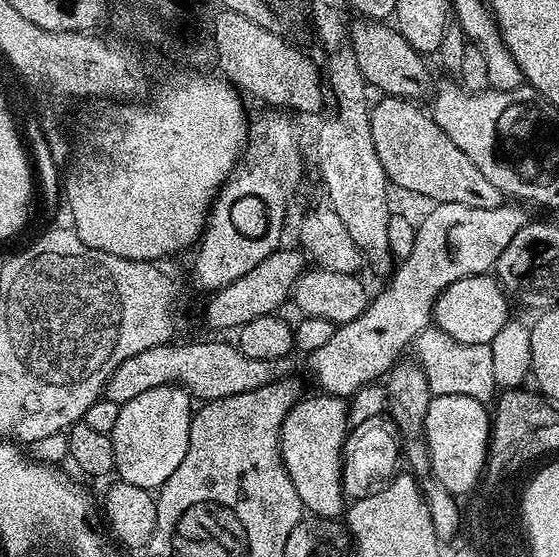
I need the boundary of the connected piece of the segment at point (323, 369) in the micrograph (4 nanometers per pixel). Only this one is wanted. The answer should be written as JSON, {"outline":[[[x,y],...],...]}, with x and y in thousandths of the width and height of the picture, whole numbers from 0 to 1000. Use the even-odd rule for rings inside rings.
{"outline":[[[784,364],[760,395],[746,402],[742,442],[725,465],[708,474],[707,485],[694,503],[696,512],[682,524],[669,528],[660,539],[660,553],[635,576],[608,582],[592,598],[592,612],[572,627],[551,632],[553,666],[569,688],[572,700],[583,709],[605,709],[623,718],[644,695],[658,695],[701,666],[705,654],[719,643],[717,628],[730,625],[750,598],[769,585],[775,571],[775,551],[782,535],[814,504],[837,494],[866,494],[887,481],[893,461],[907,440],[936,411],[943,399],[941,373],[932,368],[902,368],[882,375],[846,375],[839,368]]]}

